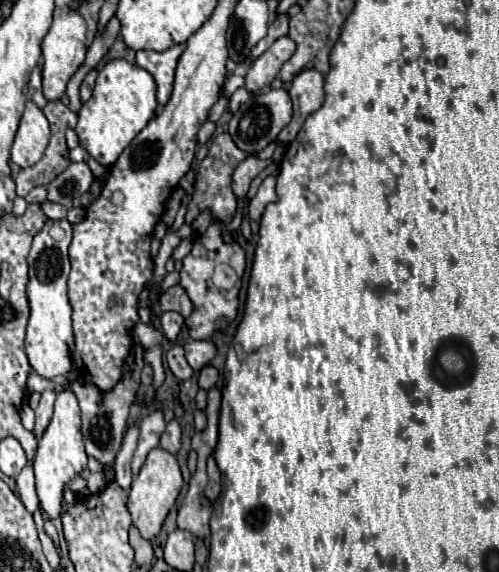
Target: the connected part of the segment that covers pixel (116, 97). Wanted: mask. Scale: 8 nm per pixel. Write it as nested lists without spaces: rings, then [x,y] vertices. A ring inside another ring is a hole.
[[[124,59],[108,61],[100,71],[92,97],[82,105],[78,113],[76,133],[80,147],[88,151],[100,165],[112,167],[120,153],[130,145],[130,141],[148,125],[158,107],[156,101],[156,83],[152,75],[136,65],[130,65]]]

